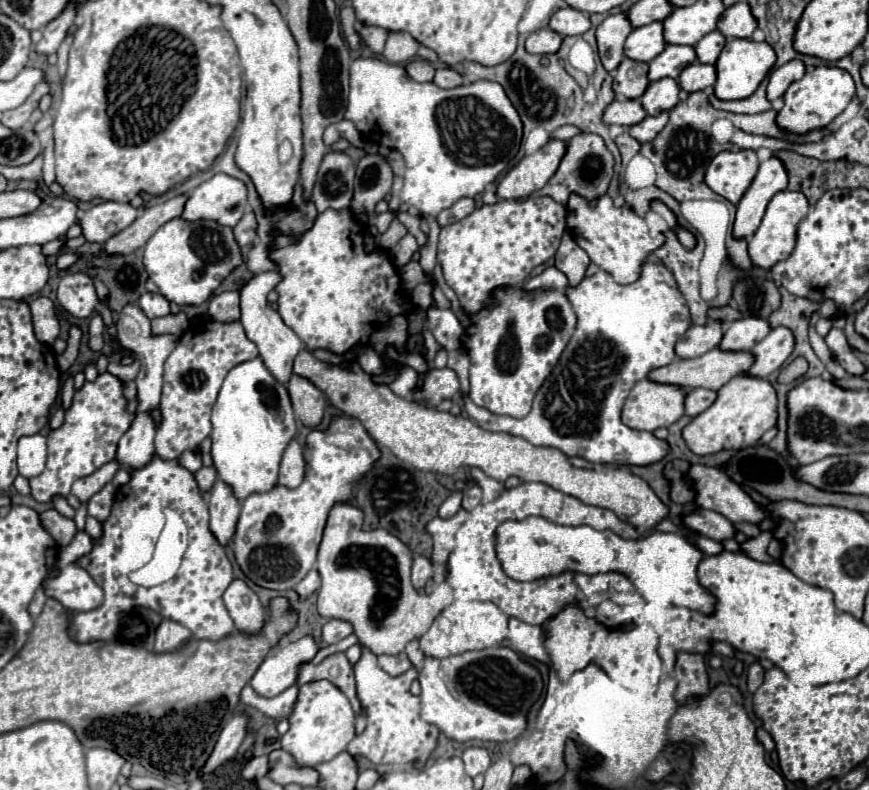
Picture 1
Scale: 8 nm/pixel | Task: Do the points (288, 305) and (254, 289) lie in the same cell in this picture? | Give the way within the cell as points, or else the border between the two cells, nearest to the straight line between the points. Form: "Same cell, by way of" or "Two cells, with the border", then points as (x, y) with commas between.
Two cells, with the border (276, 307), (285, 324), (292, 328), (293, 332), (296, 332), (297, 336), (304, 342), (305, 348)

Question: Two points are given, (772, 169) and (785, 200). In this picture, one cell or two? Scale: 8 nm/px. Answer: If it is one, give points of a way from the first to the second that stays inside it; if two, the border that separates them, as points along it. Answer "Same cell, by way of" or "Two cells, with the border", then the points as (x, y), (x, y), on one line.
Two cells, with the border (748, 241), (761, 225), (761, 220), (765, 215), (765, 210), (771, 198), (777, 192), (788, 189)

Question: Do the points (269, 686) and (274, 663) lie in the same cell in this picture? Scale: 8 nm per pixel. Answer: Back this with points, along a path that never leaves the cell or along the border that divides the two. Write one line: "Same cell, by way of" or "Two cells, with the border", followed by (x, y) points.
Same cell, by way of (271, 675)

